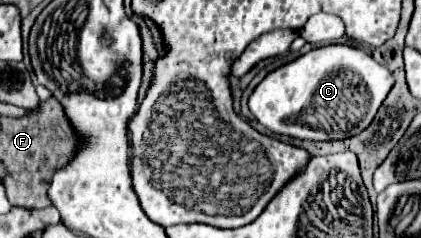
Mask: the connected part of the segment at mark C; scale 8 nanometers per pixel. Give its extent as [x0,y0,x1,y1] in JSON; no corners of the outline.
[248,45,394,141]

